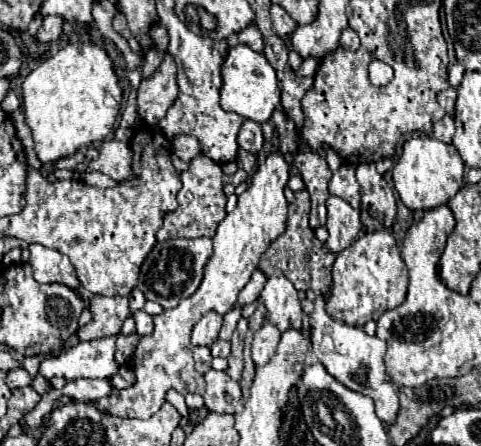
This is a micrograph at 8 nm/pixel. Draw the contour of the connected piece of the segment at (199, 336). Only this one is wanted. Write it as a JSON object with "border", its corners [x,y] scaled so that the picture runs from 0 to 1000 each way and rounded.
{"border":[[[449,700],[424,704],[399,740],[399,771],[403,776],[441,776],[453,762],[453,744],[462,731],[462,709]]]}

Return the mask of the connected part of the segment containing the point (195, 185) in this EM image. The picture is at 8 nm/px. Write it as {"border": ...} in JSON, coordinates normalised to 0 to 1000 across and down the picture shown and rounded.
{"border":[[[412,345],[387,386],[374,386],[378,422],[370,435],[370,471],[341,484],[341,502],[328,516],[324,534],[328,543],[358,538],[358,534],[412,534],[432,529],[441,534],[449,525],[453,502],[470,484],[470,435],[462,426],[462,381],[457,368],[441,363],[432,350]]]}

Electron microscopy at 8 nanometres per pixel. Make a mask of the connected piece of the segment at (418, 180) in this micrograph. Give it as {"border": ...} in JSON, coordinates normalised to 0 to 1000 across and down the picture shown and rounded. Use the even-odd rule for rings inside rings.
{"border":[[[873,300],[840,318],[836,345],[815,381],[815,399],[819,399],[819,422],[832,448],[852,471],[894,471],[894,466],[927,457],[960,422],[965,363],[940,323]]]}

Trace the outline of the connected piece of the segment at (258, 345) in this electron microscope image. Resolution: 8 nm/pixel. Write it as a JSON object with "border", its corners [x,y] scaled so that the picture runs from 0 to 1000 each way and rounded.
{"border":[[[553,717],[549,731],[528,749],[528,767],[524,767],[524,807],[528,807],[528,816],[532,821],[553,816],[570,798],[578,767],[582,767],[582,740]]]}

